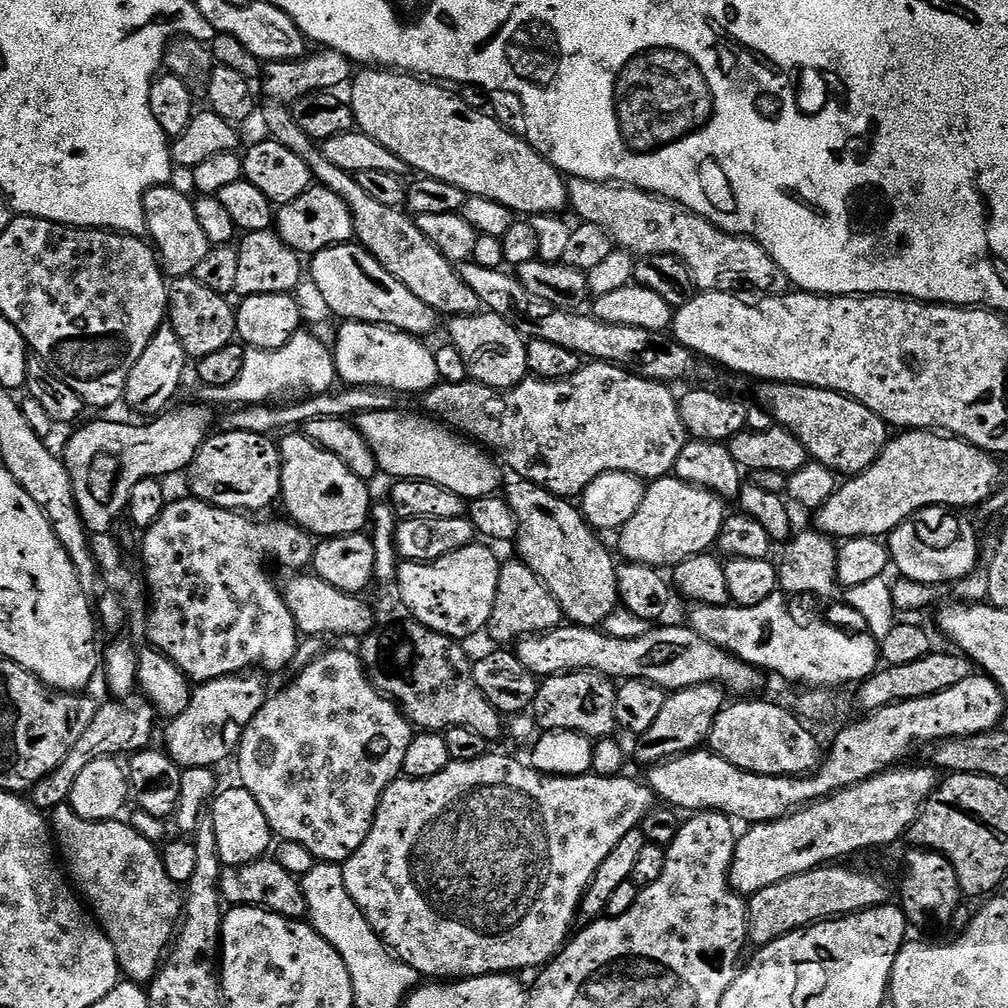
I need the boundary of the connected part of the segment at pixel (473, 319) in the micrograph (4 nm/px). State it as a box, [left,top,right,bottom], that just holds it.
[447,310,529,390]

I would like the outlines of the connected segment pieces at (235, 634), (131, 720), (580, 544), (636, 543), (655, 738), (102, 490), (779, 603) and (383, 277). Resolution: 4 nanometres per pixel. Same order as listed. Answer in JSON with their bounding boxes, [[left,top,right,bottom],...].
[[143,499,317,682],[30,698,158,810],[506,482,620,628],[619,474,726,570],[636,684,726,766],[62,402,214,533],[690,594,882,690],[310,243,438,338]]

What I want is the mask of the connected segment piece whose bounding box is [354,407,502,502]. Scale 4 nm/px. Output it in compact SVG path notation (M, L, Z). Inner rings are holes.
M394 407L390 410L361 412L354 420L374 454L377 469L383 475L385 472L392 476L393 481L434 482L434 486L442 486L458 494L465 502L481 500L501 491L501 465L481 445L431 415L419 411L400 411L399 407Z

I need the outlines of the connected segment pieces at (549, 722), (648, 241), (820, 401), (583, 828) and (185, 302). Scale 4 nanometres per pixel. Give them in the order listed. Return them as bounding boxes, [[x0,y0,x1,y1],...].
[[530,672,617,741],[567,180,790,296],[759,382,890,478],[343,754,654,982],[168,275,237,362]]

